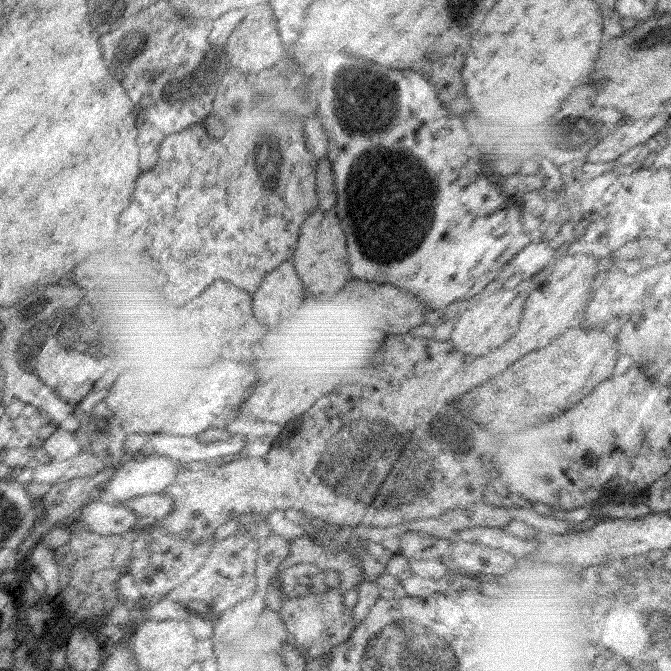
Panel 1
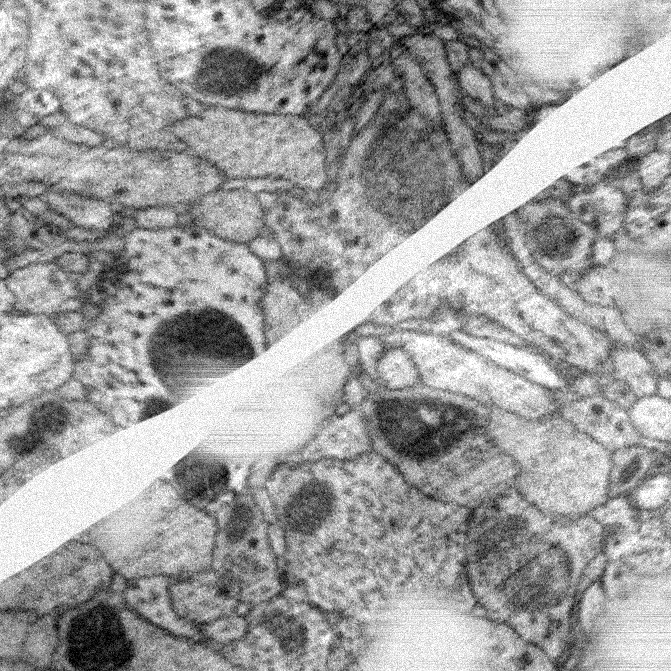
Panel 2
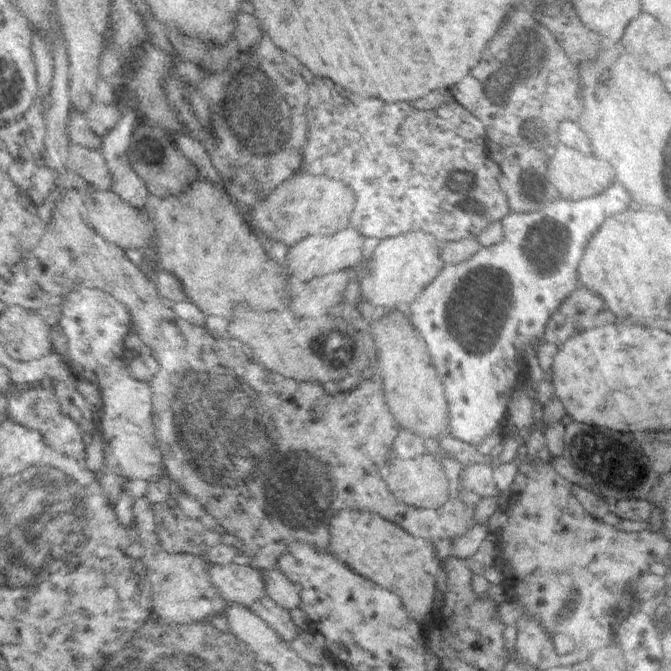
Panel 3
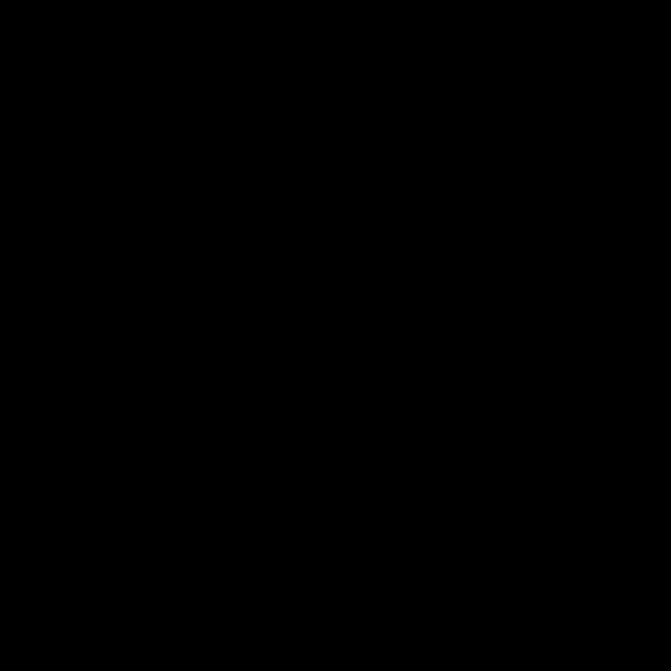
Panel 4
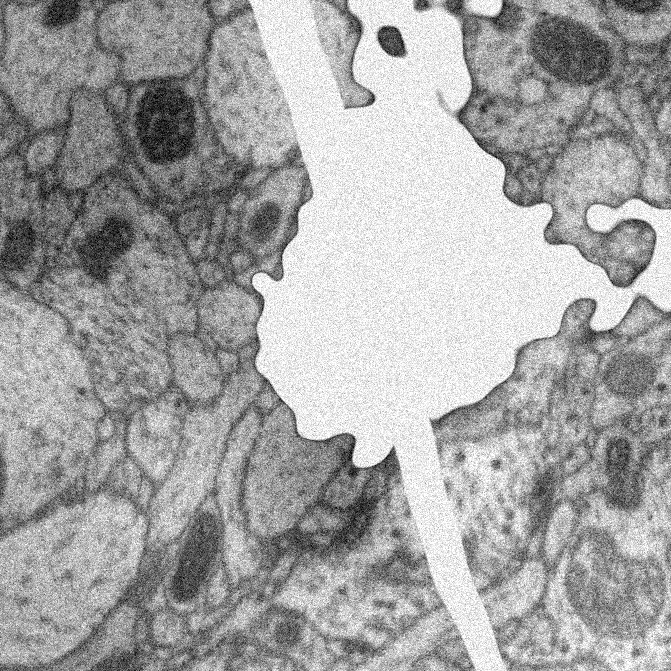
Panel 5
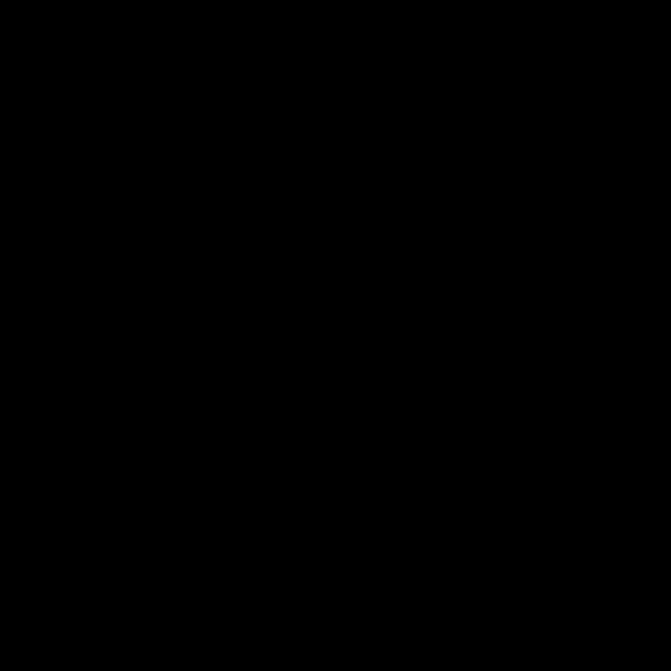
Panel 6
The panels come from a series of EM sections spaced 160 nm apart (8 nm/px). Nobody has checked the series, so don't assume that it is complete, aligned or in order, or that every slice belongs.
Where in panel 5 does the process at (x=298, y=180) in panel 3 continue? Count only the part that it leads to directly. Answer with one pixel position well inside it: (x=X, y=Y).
(x=197, y=375)

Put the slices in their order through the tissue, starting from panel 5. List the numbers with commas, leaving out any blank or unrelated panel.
5, 3, 1, 2

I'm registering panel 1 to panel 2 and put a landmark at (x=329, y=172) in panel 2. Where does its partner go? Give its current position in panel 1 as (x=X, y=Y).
(x=433, y=423)

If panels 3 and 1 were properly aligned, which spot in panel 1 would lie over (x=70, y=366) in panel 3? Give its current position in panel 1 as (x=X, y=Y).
(x=278, y=575)

